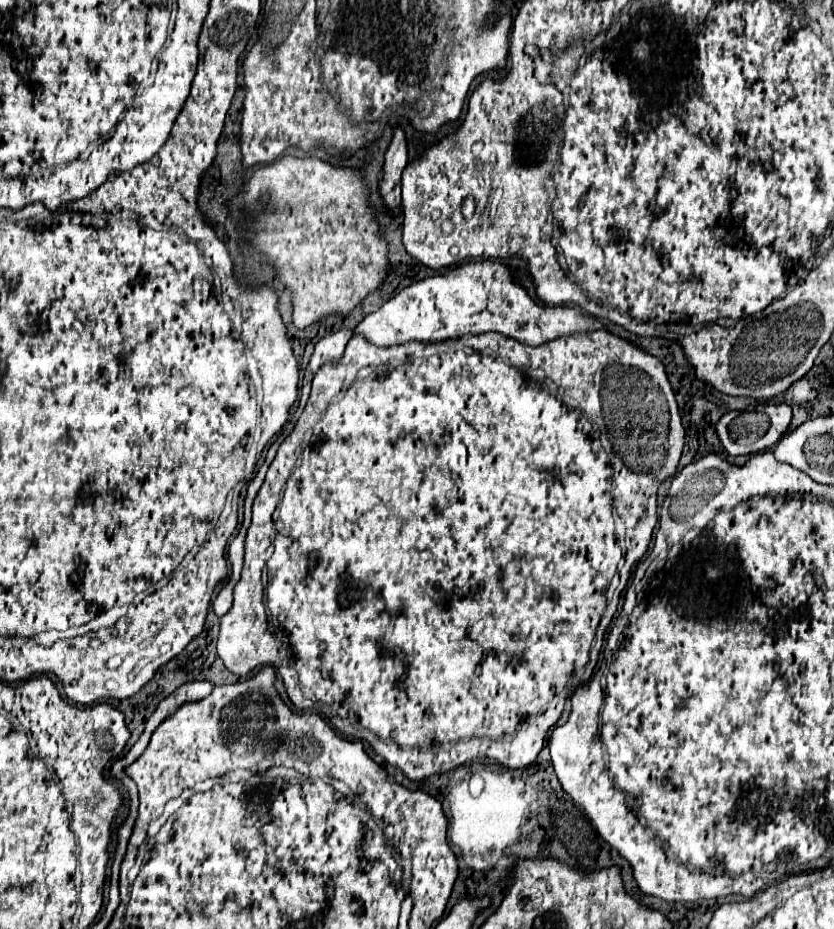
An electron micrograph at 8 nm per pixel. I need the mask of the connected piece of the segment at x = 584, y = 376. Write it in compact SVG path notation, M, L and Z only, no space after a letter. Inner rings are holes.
M597 330L597 332L583 332L583 334L575 334L575 336L563 336L563 338L557 338L557 340L551 340L551 342L545 342L545 344L541 344L541 346L535 346L535 348L533 348L533 346L527 346L527 344L523 344L523 343L521 343L521 342L515 342L515 340L511 340L511 338L505 338L505 336L501 336L501 334L499 334L499 346L497 346L497 350L495 350L495 352L491 352L491 350L479 350L479 352L477 352L477 350L473 350L473 348L469 348L469 346L463 346L463 348L459 348L459 350L449 350L449 344L447 344L447 342L439 342L439 344L425 344L425 342L407 342L407 344L403 344L403 346L400 346L400 345L399 345L399 346L394 346L394 347L393 347L393 346L392 346L392 347L390 347L390 348L381 348L381 347L377 347L377 346L373 346L373 344L369 344L369 342L367 342L367 340L365 340L365 336L361 336L361 334L355 334L355 336L353 336L353 338L351 338L351 340L349 340L349 344L347 344L347 348L345 348L345 354L343 354L343 356L341 356L341 358L339 358L339 360L331 360L331 362L327 362L327 364L325 364L325 366L323 366L323 368L319 368L319 372L317 372L317 374L315 374L315 378L313 378L313 388L311 388L311 396L309 396L309 402L307 402L307 406L305 406L305 410L303 410L303 414L301 414L301 418L299 418L299 422L297 422L297 426L295 426L295 430L293 430L293 432L291 432L291 434L289 434L289 436L287 436L287 438L285 438L285 442L283 442L283 444L281 444L281 446L279 446L279 452L277 452L277 456L275 456L275 460L273 460L273 462L271 462L271 465L270 465L270 466L269 466L269 470L267 470L267 478L265 478L265 484L263 484L263 486L261 486L261 490L259 490L259 494L257 494L257 498L255 498L255 502L253 502L253 522L251 522L251 526L249 526L249 532L247 532L247 540L245 540L245 566L243 566L243 572L241 572L241 580L239 580L239 582L237 582L237 584L235 584L235 590L233 590L233 606L231 606L231 610L229 610L229 612L227 612L227 614L225 614L225 616L221 616L221 618L220 618L220 630L219 630L219 635L218 635L218 638L217 638L217 654L218 654L218 656L219 656L219 658L221 658L221 660L223 660L223 663L224 663L224 665L225 665L225 667L226 667L226 668L227 668L227 670L231 670L231 672L233 672L233 674L237 674L237 676L249 676L249 674L251 674L251 672L257 672L257 666L259 666L259 668L265 668L265 666L271 666L271 668L273 668L273 670L275 670L275 672L277 672L277 676L279 676L279 678L281 678L281 680L283 680L283 684L285 684L285 692L287 692L287 696L289 696L289 700L291 700L291 702L293 702L293 704L295 704L295 706L297 706L297 708L301 708L301 710L303 710L303 704L307 704L307 696L311 696L311 700L315 700L315 712L317 712L317 714L321 714L321 712L333 712L333 714L323 714L323 718L325 718L325 720L329 720L329 724L331 724L331 722L333 722L333 728L339 728L339 732L343 732L343 734L351 734L351 736L357 736L357 738L363 738L363 740L367 740L367 742L369 742L369 746L371 746L371 748L373 748L373 750L375 750L375 752L377 752L377 754L379 754L379 756L383 756L383 758L385 758L385 760L387 760L387 762L389 762L389 764L393 764L393 766L397 766L397 768L399 768L399 770L401 770L401 772L403 772L403 774L405 774L405 776L407 776L407 778L409 778L409 780L425 780L425 778L429 778L429 776L433 776L433 774L443 774L443 772L447 772L447 770L453 770L453 768L457 768L457 766L461 766L461 764L465 764L465 762L469 762L469 760L475 760L475 758L483 758L483 756L489 756L489 758L495 758L495 760L497 760L497 762L501 762L501 764L503 764L503 766L507 766L507 768L525 768L525 766L529 766L529 764L531 764L531 762L533 762L533 760L535 760L535 758L537 758L537 754L539 754L539 752L541 752L541 748L543 748L543 744L545 744L545 736L547 736L547 732L549 732L549 730L551 730L551 728L553 728L553 726L555 726L555 724L557 724L557 720L559 720L559 718L561 718L561 712L555 712L555 714L553 714L553 712L547 712L547 710L549 710L549 704L551 704L551 702L553 702L553 700L555 700L555 698L557 698L557 696L559 696L559 694L563 694L563 692L567 692L567 682L569 682L569 678L571 678L571 674L575 674L575 670L581 670L581 668L583 668L583 666L585 666L585 664L589 664L589 662L587 662L587 660L591 660L591 650L589 650L589 648L593 648L593 638L595 638L595 630L597 630L597 626L599 626L599 620L601 620L601 616L603 616L603 612L605 612L605 600L607 600L607 588L609 588L609 584L611 584L611 578L613 578L613 576L615 576L615 572L617 572L617 564L619 564L619 560L621 560L621 558L623 558L623 551L624 551L624 545L625 545L625 544L627 544L627 566L633 566L633 564L635 564L635 562L639 562L639 560L641 560L641 558L643 558L643 554L645 554L645 552L647 552L647 544L649 544L649 540L651 540L651 534L653 534L653 528L655 528L655 524L657 524L657 490L659 490L659 486L661 486L661 482L663 482L663 480L665 480L665 478L669 478L669 476L673 476L673 474L675 474L675 470L677 470L677 464L679 464L679 456L681 456L681 448L683 448L683 442L685 442L685 428L683 428L683 422L681 422L681 416L679 416L679 408L677 408L677 402L675 402L675 394L673 394L673 390L671 390L671 384L669 384L669 380L667 380L667 374L665 374L665 370L663 370L663 364L661 364L661 362L659 362L659 360L657 360L657 358L655 358L655 356L649 356L649 354L647 354L647 352L643 352L643 350L641 350L641 348L637 348L637 346L633 346L633 344L629 344L629 342L627 342L627 340L621 340L621 338L619 338L619 336L613 336L613 334L609 334L609 332L607 332L607 330ZM370 365L372 365L372 366L377 366L377 365L379 365L379 386L377 386L377 384L375 384L375 368L365 368L365 367L367 367L367 366L370 366ZM537 368L541 368L541 370L543 370L543 372L545 372L545 376L547 376L547 378L549 378L549 380L553 380L553 382L555 382L555 386L559 386L559 388L563 388L563 390L565 390L565 392L567 392L567 394L569 394L569 396L571 396L571 398L573 398L573 400L577 400L577 402L579 402L579 404L581 404L581 408L583 408L583 410L585 410L585 412L587 412L587 414L591 414L591 418L593 418L593 422L595 422L595 424L597 424L597 426L599 426L599 430L601 430L601 432L603 432L603 434L607 434L607 438L609 438L609 442L611 442L611 446L613 446L613 470L612 470L612 467L611 467L611 464L609 464L609 456L603 456L603 446L601 446L601 440L599 440L599 432L595 432L595 424L591 424L591 420L587 420L587 416L583 416L583 410L581 410L581 408L579 408L579 406L577 406L577 404L567 404L567 398L551 398L551 392L541 392L541 380L535 380L535 376L537 376L537 374L539 374L539 372L531 372L531 370L537 370ZM485 382L501 382L501 388L477 388L477 386L485 386ZM601 392L607 392L607 400L605 400L605 398L603 398L603 396L601 396ZM613 472L615 472L615 510L619 510L619 516L621 516L621 519L620 519L620 518L614 518L614 522L615 522L615 524L613 524L613 506L612 506L612 504L613 504L613 501L612 501L612 498L611 498L611 488L612 488L612 473L613 473ZM277 503L279 503L279 532L275 532L275 524L274 524L274 520L273 520L273 518L272 518L272 516L273 516L273 513L274 513L274 512L275 512L275 509L276 509L276 507L277 507ZM265 562L267 562L267 570L269 570L269 582L267 582L267 604L269 604L269 610L271 610L271 618L273 618L273 620L271 620L271 622L275 622L275 624L277 624L277 628L279 628L279 630L277 630L277 632L279 632L279 634L281 634L281 636L287 636L287 638L289 638L289 644L291 644L291 646L293 646L293 650L295 650L295 664L293 664L293 668L295 668L295 670L297 670L297 680L299 680L299 684L295 684L295 672L291 672L291 668L287 668L287 644L285 644L285 640L283 640L283 642L277 642L277 640L275 640L275 636L273 636L273 632L271 632L271 630L269 630L269 620L267 620L267 612L265 612L265 602L263 602L263 590L265 590L265 588L263 588L263 570L265 570ZM473 738L477 738L477 746L459 746L459 742L469 742L469 740L473 740Z

